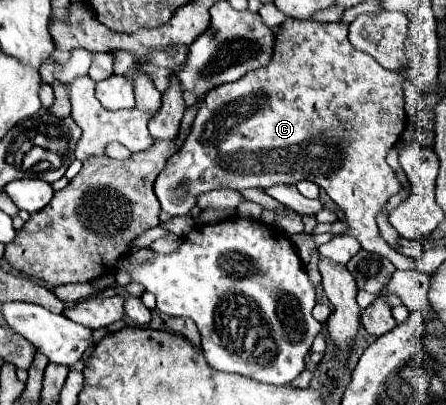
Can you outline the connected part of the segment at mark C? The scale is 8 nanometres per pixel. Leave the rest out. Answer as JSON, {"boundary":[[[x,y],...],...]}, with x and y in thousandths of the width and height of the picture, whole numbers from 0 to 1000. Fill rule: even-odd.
{"boundary":[[[641,47],[632,62],[628,62],[628,77],[623,77],[623,91],[619,91],[619,111],[614,111],[614,136],[610,136],[610,151],[601,165],[587,165],[587,170],[574,170],[556,185],[547,185],[538,200],[525,200],[525,205],[511,205],[511,210],[493,210],[484,220],[475,220],[444,279],[439,279],[439,294],[435,294],[435,309],[430,309],[430,323],[417,343],[417,353],[408,358],[408,368],[399,378],[390,378],[368,422],[354,432],[350,452],[345,452],[345,477],[363,506],[363,521],[372,521],[377,531],[395,536],[395,531],[422,531],[430,521],[430,511],[439,506],[439,486],[457,472],[475,472],[475,467],[552,467],[552,462],[583,462],[583,467],[601,467],[605,457],[664,457],[668,447],[700,447],[709,452],[713,462],[731,467],[731,477],[740,481],[740,491],[776,526],[771,546],[780,551],[785,570],[780,580],[798,585],[812,605],[816,620],[830,620],[830,625],[852,625],[857,635],[874,640],[874,649],[888,659],[888,664],[928,664],[933,649],[928,640],[919,635],[906,635],[897,625],[888,625],[857,585],[852,585],[852,570],[848,570],[848,556],[843,556],[843,526],[857,516],[857,506],[879,486],[888,481],[897,467],[901,467],[901,452],[892,447],[883,417],[865,402],[865,383],[870,373],[897,348],[897,333],[901,323],[910,319],[910,304],[915,304],[915,289],[910,289],[910,274],[906,274],[906,220],[901,220],[901,200],[906,200],[906,185],[897,175],[870,175],[861,170],[843,146],[825,141],[821,131],[807,131],[803,121],[789,116],[789,106],[780,101],[780,62],[776,57],[717,57],[717,52],[677,52],[677,47]]]}

